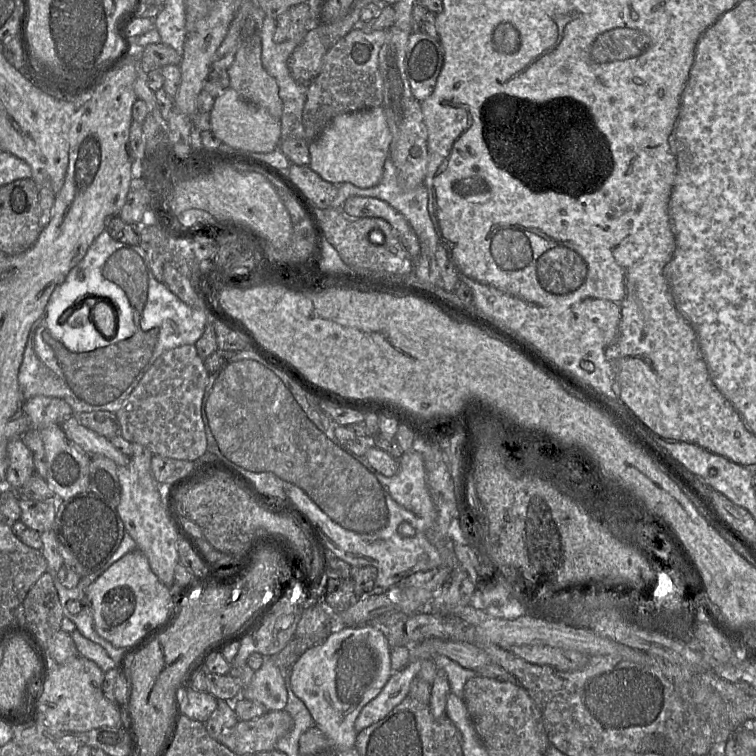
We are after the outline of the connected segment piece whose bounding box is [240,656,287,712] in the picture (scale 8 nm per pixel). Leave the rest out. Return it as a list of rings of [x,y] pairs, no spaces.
[[[264,656],[260,669],[240,694],[242,698],[263,704],[268,712],[283,710],[287,702],[283,672],[269,657]]]

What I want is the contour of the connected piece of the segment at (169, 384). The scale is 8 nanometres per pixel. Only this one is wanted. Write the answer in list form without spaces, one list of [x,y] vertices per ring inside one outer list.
[[[195,345],[166,350],[115,413],[121,436],[130,443],[145,446],[153,455],[197,462],[207,451],[201,402],[208,377]]]

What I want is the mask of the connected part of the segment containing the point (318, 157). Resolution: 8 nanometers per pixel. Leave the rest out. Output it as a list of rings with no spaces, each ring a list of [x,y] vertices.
[[[381,106],[340,114],[309,143],[309,167],[334,185],[351,183],[359,188],[373,187],[382,179],[391,140],[392,134]]]

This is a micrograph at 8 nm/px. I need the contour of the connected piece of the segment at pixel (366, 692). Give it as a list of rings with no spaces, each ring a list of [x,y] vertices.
[[[370,624],[336,628],[323,642],[307,649],[290,670],[291,688],[310,711],[315,725],[338,747],[355,746],[354,724],[362,708],[389,680],[391,647],[386,635]]]

